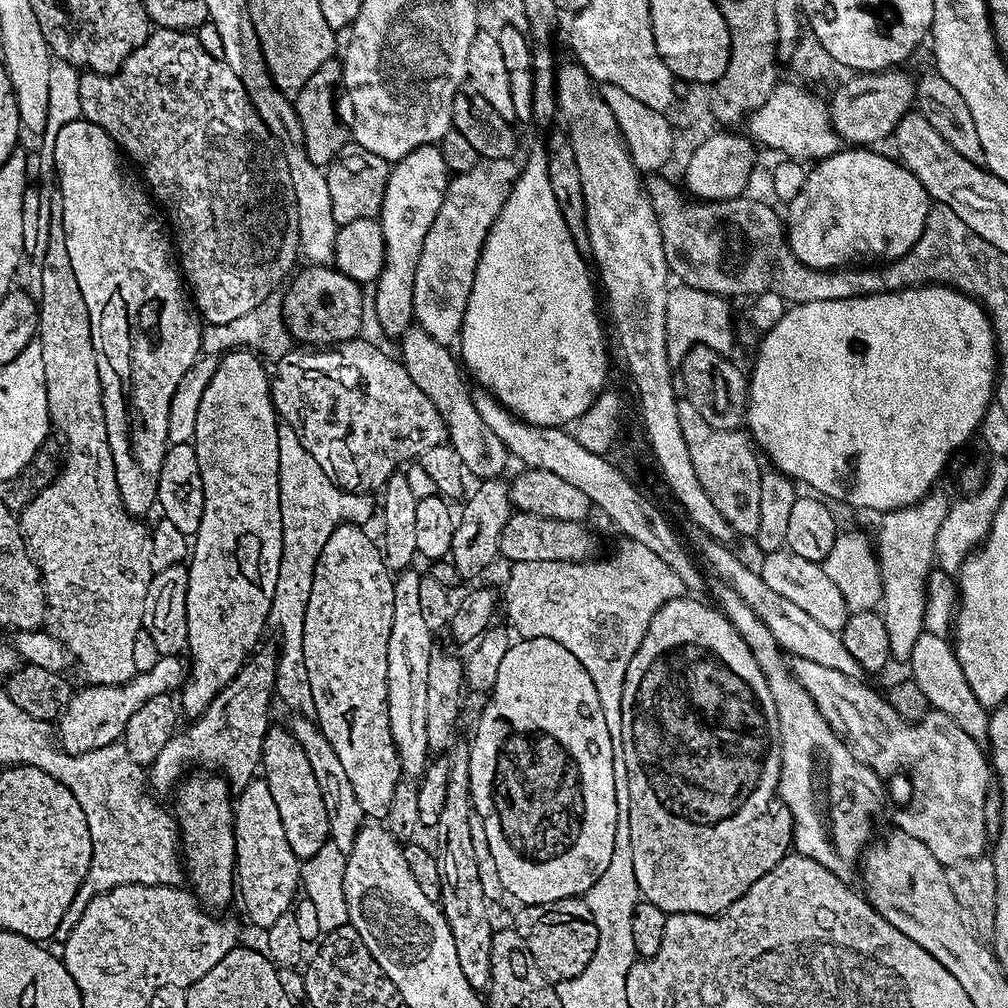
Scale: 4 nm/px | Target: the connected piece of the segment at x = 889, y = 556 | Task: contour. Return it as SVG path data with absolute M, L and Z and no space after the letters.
M933 490L927 492L918 503L896 508L879 517L880 529L874 535L874 547L880 566L882 615L886 622L886 635L890 638L893 661L908 662L915 642L925 633L928 576L934 571L938 529L946 519L949 503L949 497L944 497L939 490Z

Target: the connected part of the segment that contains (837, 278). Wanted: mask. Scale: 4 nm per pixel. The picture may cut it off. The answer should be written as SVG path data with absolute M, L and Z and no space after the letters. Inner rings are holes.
M658 178L647 181L646 191L652 200L656 217L660 219L668 270L675 279L676 276L680 279L677 281L683 282L687 287L706 290L725 298L755 298L769 292L780 295L792 306L806 302L834 302L859 296L877 296L889 287L887 274L875 272L872 268L845 266L839 270L821 270L806 266L788 247L786 224L781 213L779 216L770 205L763 204L760 200L748 200L747 195L737 196L734 200L697 200L689 198L683 191L680 193L668 180L654 179Z

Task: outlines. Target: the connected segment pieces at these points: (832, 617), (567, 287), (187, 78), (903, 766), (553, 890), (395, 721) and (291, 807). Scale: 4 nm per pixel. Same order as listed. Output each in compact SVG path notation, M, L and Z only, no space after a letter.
M781 550L779 552L769 552L763 557L764 561L758 564L758 571L762 582L774 590L774 594L782 594L789 602L794 602L794 606L799 606L801 610L806 610L810 618L814 618L826 630L841 632L846 626L849 618L849 610L846 602L842 598L842 593L838 591L838 586L830 582L830 574L817 561L798 558L798 554Z
M543 143L536 144L528 152L528 161L519 169L516 181L512 183L512 189L498 218L490 226L488 237L482 246L482 254L478 258L478 270L474 274L473 289L470 290L458 341L458 356L467 375L473 381L476 379L480 383L481 389L491 392L504 407L509 408L513 414L528 424L542 428L564 428L575 425L577 418L586 414L586 410L590 410L590 406L594 406L600 393L605 391L607 384L604 383L608 380L608 344L604 341L604 328L600 325L600 312L596 309L596 292L598 296L598 288L594 283L589 261L586 259L585 253L578 250L578 246L566 226L566 218L562 218L558 198L554 198L554 190L550 190L547 147Z
M156 28L149 31L146 42L142 42L142 46L134 49L126 58L126 62L122 62L119 70L112 73L111 76L99 76L96 72L85 71L80 77L78 102L80 103L81 117L94 122L94 126L102 126L102 130L106 130L106 134L110 134L110 138L116 143L116 147L120 149L121 153L140 167L141 173L139 172L139 175L142 180L142 175L144 175L145 181L143 180L143 183L146 185L147 191L154 197L155 203L166 213L166 220L170 225L175 247L178 249L178 267L190 289L195 311L205 321L208 319L209 325L227 326L230 322L242 320L246 314L250 314L254 310L254 306L265 303L271 297L268 295L275 290L276 283L284 275L287 277L293 271L292 263L295 262L296 256L298 260L296 203L292 197L288 167L284 165L283 159L278 155L272 135L268 133L268 127L254 110L242 82L238 82L238 74L234 74L234 70L230 70L230 66L226 66L223 59L211 57L202 48L195 31L179 32L169 28Z
M793 659L790 671L796 681L807 690L810 698L818 706L822 718L840 733L850 751L868 768L872 768L881 778L896 776L901 772L908 776L912 783L912 797L908 800L904 812L896 816L895 827L901 832L910 834L910 838L918 838L934 858L945 866L973 860L985 855L990 842L986 838L986 794L990 787L990 760L969 735L955 724L946 714L928 710L914 724L901 720L883 695L880 696L872 688L863 684L863 679L842 674L842 670L829 670L826 666L818 666L818 662L806 662Z
M528 638L517 639L515 642L509 643L506 654L502 658L502 666L498 666L498 678L494 682L492 691L487 697L488 705L484 708L484 713L480 716L480 721L476 724L476 733L470 739L470 794L472 795L472 806L475 815L479 816L482 826L486 830L486 842L490 842L490 854L494 858L494 867L498 870L498 878L502 878L502 886L505 893L514 899L520 900L521 905L525 904L549 904L550 902L558 902L559 900L570 900L573 898L583 897L590 890L590 886L594 886L594 882L598 882L598 878L602 878L602 870L606 870L606 866L610 866L610 854L614 854L614 826L618 822L618 802L614 794L614 765L609 752L609 744L607 732L604 728L604 719L600 714L599 704L596 701L596 694L593 692L592 684L589 683L588 676L585 676L585 667L574 658L574 654L570 654L570 650L566 650L566 646L559 645L558 642L552 641L550 638Z
M405 570L394 580L394 618L390 622L390 642L386 646L386 702L390 734L405 777L419 778L430 763L426 738L426 677L434 651L434 634L426 626L420 608L418 586L422 579L416 570Z
M269 727L262 746L262 779L270 786L270 795L278 805L278 814L282 817L282 830L286 830L286 842L290 842L290 850L299 856L301 861L310 859L324 844L329 843L328 819L326 818L326 802L322 802L322 790L318 790L318 778L314 778L314 770L310 770L310 762L306 762L306 752L300 743L292 737L287 727Z

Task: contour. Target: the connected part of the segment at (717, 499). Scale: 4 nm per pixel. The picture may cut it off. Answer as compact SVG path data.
M686 402L680 405L680 421L686 447L690 449L690 459L694 462L694 474L698 474L698 482L702 482L707 492L712 494L712 501L726 522L730 522L733 533L740 535L741 532L748 538L755 537L760 513L758 501L762 494L762 465L753 441L743 431L714 430L714 426L710 426L710 422L706 422L706 418L702 418L702 414L698 414L698 410Z

